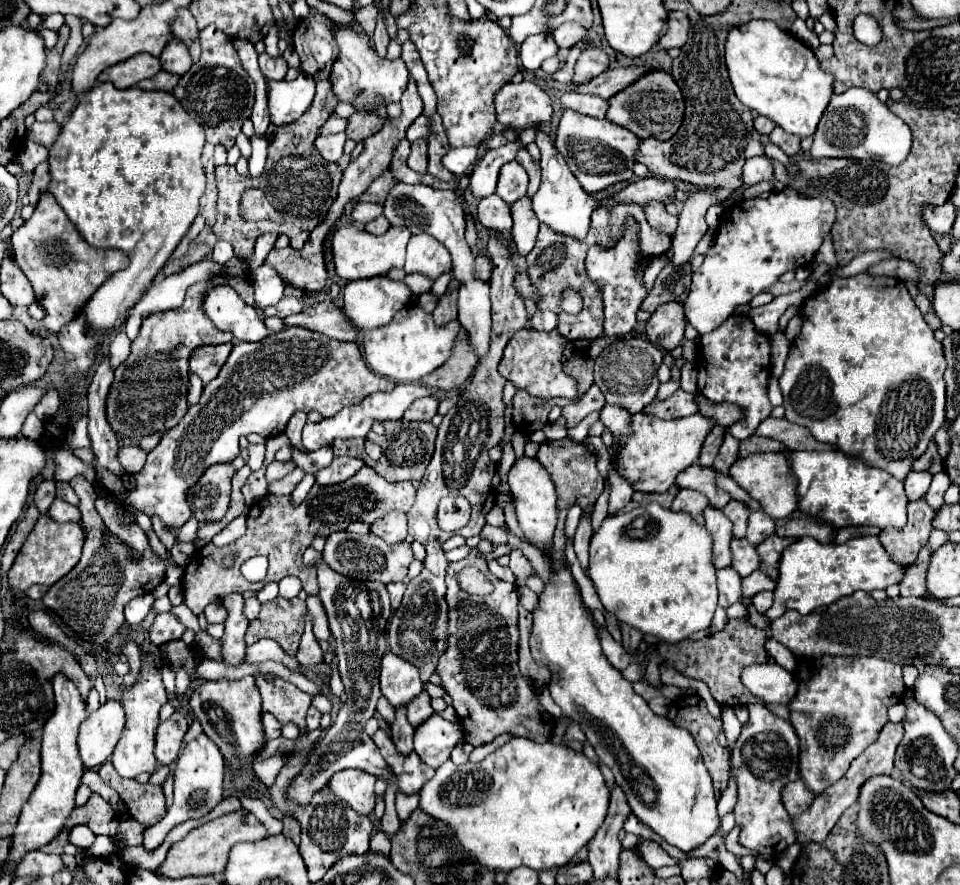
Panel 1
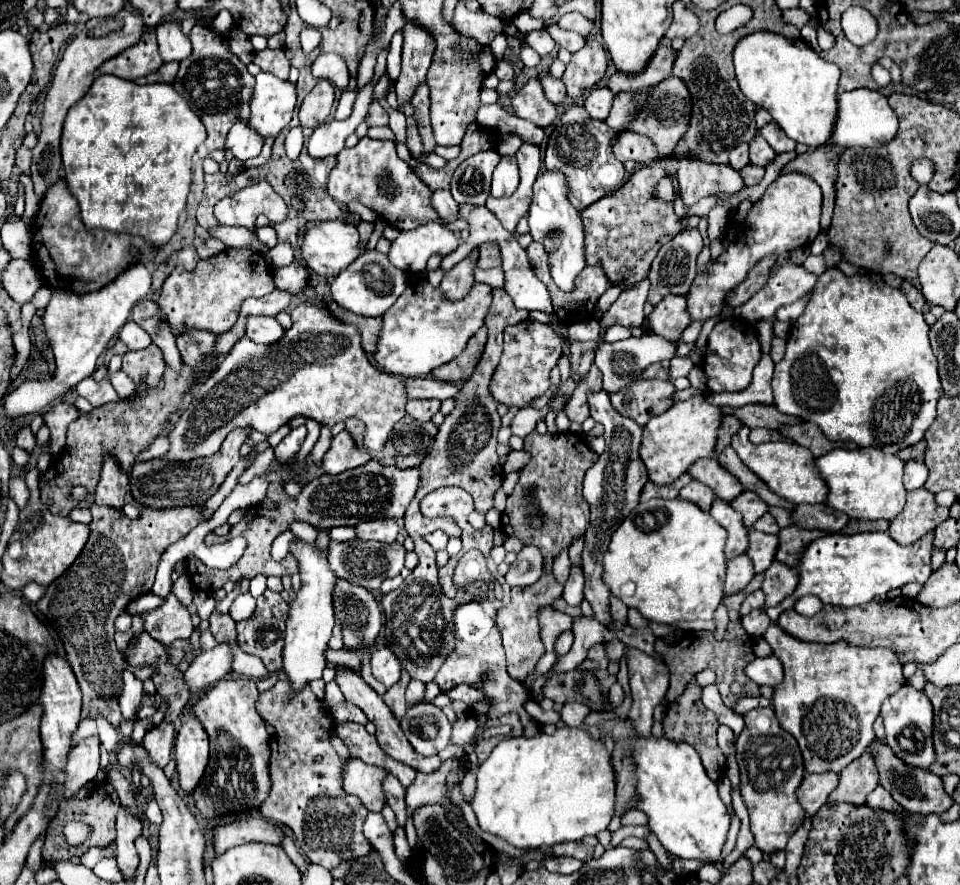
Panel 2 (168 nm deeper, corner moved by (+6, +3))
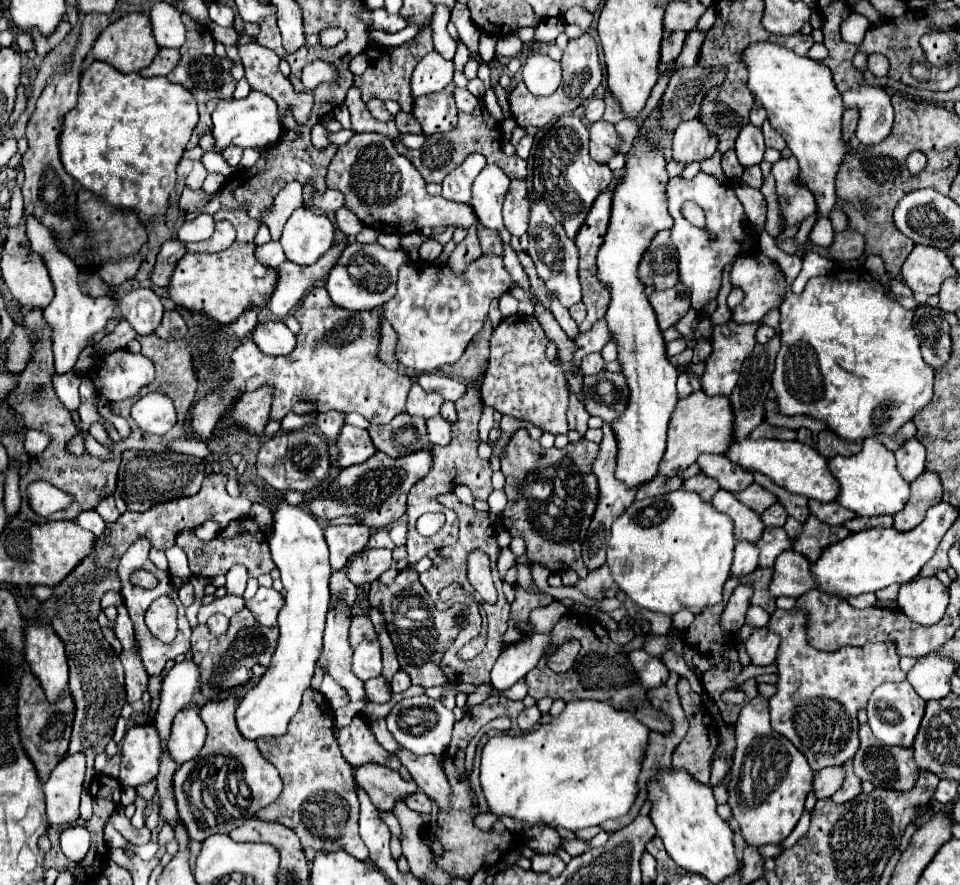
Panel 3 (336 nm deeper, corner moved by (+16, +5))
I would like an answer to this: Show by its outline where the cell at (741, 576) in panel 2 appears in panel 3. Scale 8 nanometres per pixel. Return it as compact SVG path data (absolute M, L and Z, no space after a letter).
M746 541L736 543L730 577L744 577L744 575L752 573L756 567L758 567L758 549L756 549L756 545L746 543Z

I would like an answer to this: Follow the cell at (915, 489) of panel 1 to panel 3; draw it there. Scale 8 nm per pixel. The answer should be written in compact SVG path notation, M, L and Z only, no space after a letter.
M916 437L906 441L894 455L896 455L896 463L898 463L898 473L904 477L904 481L910 483L918 475L922 475L926 451L924 451L924 445Z

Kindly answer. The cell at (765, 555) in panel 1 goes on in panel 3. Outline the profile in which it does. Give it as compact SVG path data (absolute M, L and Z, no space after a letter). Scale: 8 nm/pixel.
M808 517L808 521L802 525L802 531L796 539L792 539L792 551L804 555L810 563L820 557L820 551L828 547L828 543L836 543L844 537L848 537L850 531L842 525L830 527L826 523L820 523L816 517Z

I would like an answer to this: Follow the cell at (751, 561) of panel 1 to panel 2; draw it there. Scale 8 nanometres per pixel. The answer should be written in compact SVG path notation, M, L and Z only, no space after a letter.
M750 529L750 551L748 551L748 555L754 563L756 573L762 573L772 565L776 551L778 551L778 535L768 535L768 533Z

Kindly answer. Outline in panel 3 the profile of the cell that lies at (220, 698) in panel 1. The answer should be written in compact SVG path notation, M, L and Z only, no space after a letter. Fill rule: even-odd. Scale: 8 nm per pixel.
M228 695L222 701L208 701L200 707L200 719L208 727L206 743L200 749L200 755L180 767L174 777L176 807L194 841L204 841L214 833L230 833L254 817L258 809L270 805L282 791L282 781L274 765L264 761L256 741L248 741L236 729L236 705L236 695ZM240 781L246 783L250 791L248 797L240 793Z

